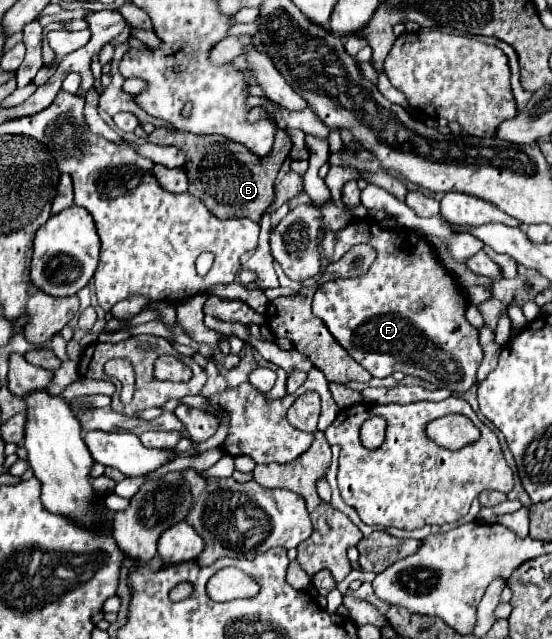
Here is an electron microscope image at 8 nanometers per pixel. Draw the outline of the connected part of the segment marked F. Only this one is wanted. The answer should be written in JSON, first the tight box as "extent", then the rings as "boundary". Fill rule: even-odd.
{"extent":[313,216,483,394],"boundary":[[[367,216],[353,218],[351,224],[347,224],[339,232],[325,230],[321,240],[321,252],[329,262],[337,262],[351,246],[361,242],[367,242],[377,250],[377,260],[361,278],[325,282],[313,298],[315,316],[325,322],[335,340],[339,340],[339,344],[343,344],[343,348],[347,348],[347,352],[351,352],[351,356],[367,372],[371,372],[371,376],[387,378],[399,370],[405,376],[423,378],[437,388],[451,390],[453,394],[467,392],[475,384],[475,372],[483,360],[479,330],[467,322],[467,298],[463,294],[463,288],[439,260],[437,250],[429,244],[425,236],[419,236],[409,228],[389,230],[371,216]]]}

